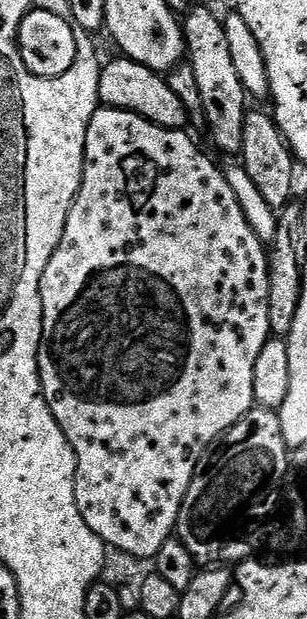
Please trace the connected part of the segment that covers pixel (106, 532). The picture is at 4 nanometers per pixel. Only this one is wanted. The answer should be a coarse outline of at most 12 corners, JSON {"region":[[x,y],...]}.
{"region":[[96,110],[41,279],[79,514],[154,559],[256,405],[268,247]]}

